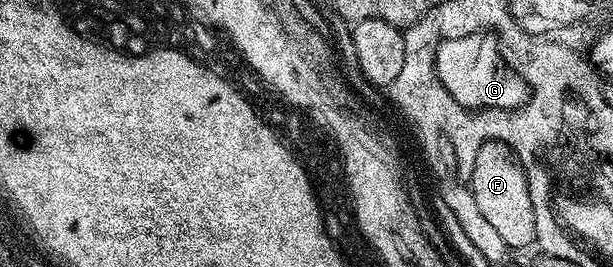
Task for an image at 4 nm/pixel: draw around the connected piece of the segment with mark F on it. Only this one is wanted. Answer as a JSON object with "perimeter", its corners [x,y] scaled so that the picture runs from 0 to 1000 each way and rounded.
{"perimeter":[[[785,532],[767,655],[767,704],[773,719],[773,749],[780,749],[786,809],[793,809],[798,839],[837,940],[848,936],[853,921],[866,925],[873,910],[871,757],[865,749],[855,622],[835,573],[827,532]]]}

